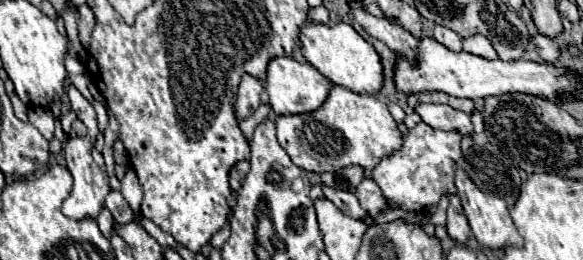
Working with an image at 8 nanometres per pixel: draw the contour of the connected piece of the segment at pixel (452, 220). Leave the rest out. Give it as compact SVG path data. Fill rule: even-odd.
M450 195L450 205L448 205L448 223L446 223L448 235L458 241L458 243L466 243L470 237L470 225L462 213L462 205L458 195Z

